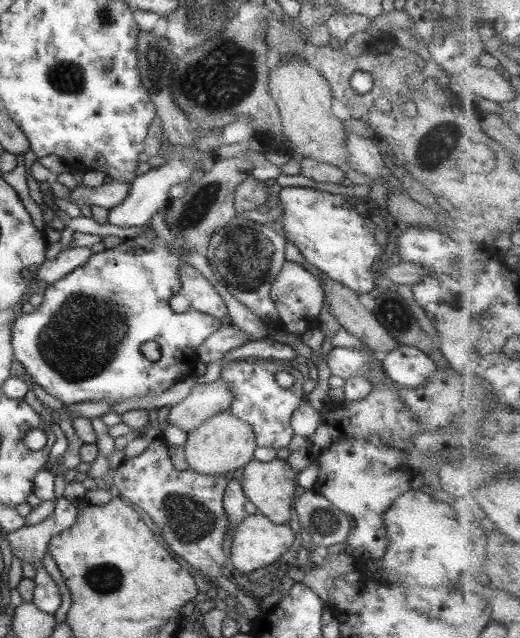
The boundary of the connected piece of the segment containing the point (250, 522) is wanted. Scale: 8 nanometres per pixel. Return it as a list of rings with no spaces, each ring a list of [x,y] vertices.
[[[258,512],[246,515],[239,524],[231,544],[232,564],[240,572],[250,573],[252,570],[264,570],[264,566],[277,562],[292,546],[295,533],[287,524],[274,524],[266,516]]]

